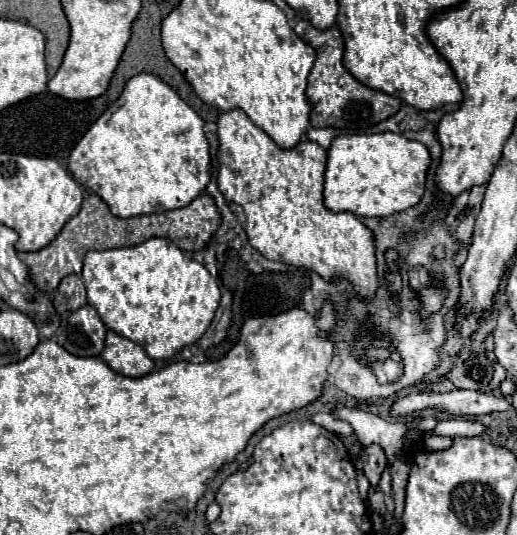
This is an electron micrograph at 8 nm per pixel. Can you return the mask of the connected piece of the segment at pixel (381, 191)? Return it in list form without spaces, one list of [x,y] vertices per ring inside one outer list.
[[[385,131],[373,135],[339,135],[331,141],[325,167],[323,205],[333,211],[349,211],[357,217],[387,217],[413,207],[425,191],[425,175],[431,157],[425,145]]]

